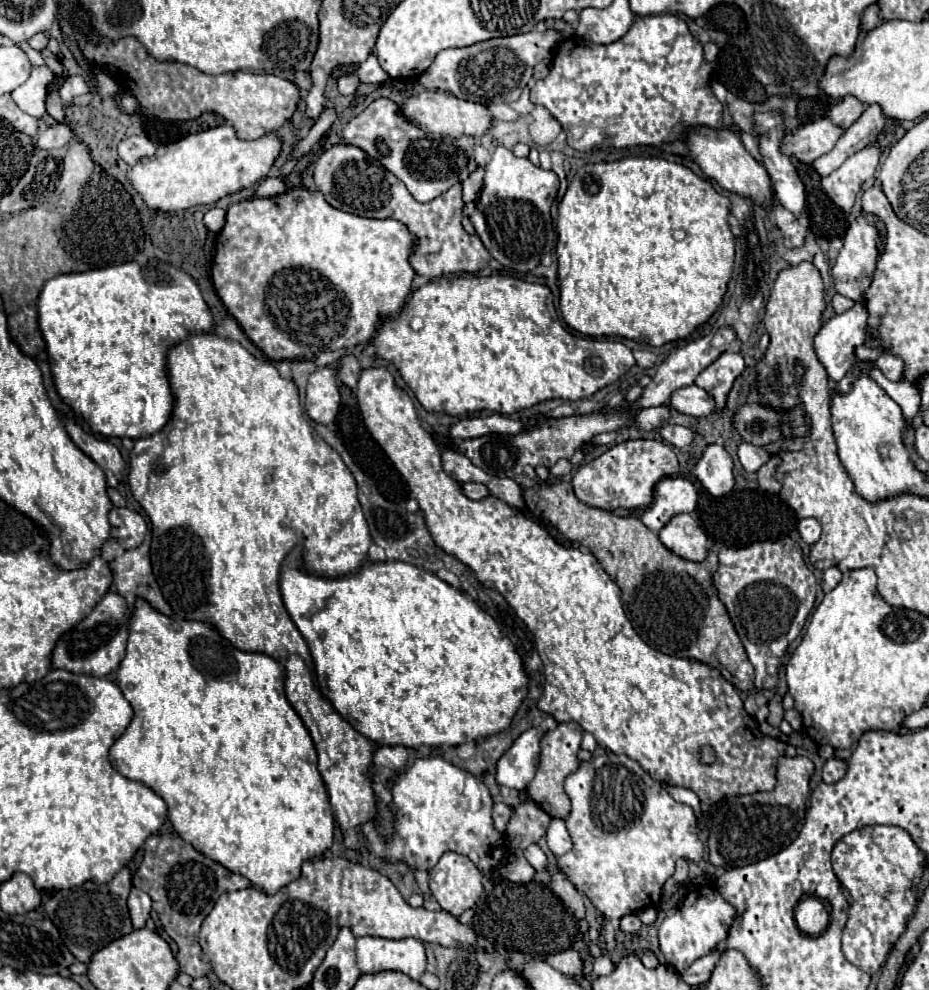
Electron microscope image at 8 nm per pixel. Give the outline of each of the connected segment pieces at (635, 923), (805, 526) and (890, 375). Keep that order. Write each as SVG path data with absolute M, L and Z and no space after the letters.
M625 915L623 919L621 919L621 929L623 931L627 931L627 933L635 933L635 931L639 931L641 929L641 921L639 921L639 917L637 915Z
M813 517L801 519L797 529L799 529L801 539L803 539L805 543L809 543L809 545L813 545L815 541L819 541L819 537L821 537L821 525L819 525L819 521L813 519Z
M883 353L875 363L887 379L891 379L891 381L903 381L905 379L905 369L907 367L903 365L901 357L895 357L891 353Z

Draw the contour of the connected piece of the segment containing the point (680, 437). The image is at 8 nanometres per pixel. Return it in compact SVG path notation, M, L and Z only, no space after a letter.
M669 423L659 427L659 435L663 437L663 441L667 441L679 449L685 449L695 437L695 433L691 429L681 427L681 425L669 425Z

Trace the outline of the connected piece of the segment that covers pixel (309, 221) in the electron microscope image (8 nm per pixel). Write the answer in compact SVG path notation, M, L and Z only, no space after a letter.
M291 189L291 191L285 191L275 197L251 197L251 199L229 205L227 225L223 227L223 231L219 231L219 245L217 245L217 253L215 253L213 267L211 267L211 279L217 289L217 295L221 297L223 305L227 307L227 311L239 321L239 325L243 327L247 337L267 355L267 359L271 359L271 361L301 359L301 357L317 355L321 351L337 351L337 349L345 349L345 347L351 349L357 343L369 341L379 327L379 321L377 321L379 315L381 313L395 315L403 307L403 303L411 291L411 281L415 277L415 271L411 269L411 265L407 261L413 245L415 245L415 241L413 241L413 235L409 233L409 229L395 219L367 219L367 217L351 215L351 213L331 207L319 191Z

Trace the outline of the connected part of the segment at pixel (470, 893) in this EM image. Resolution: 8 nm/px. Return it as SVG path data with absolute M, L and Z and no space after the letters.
M445 853L435 869L429 871L429 887L441 909L459 917L477 903L483 891L481 877L481 871L469 857Z

